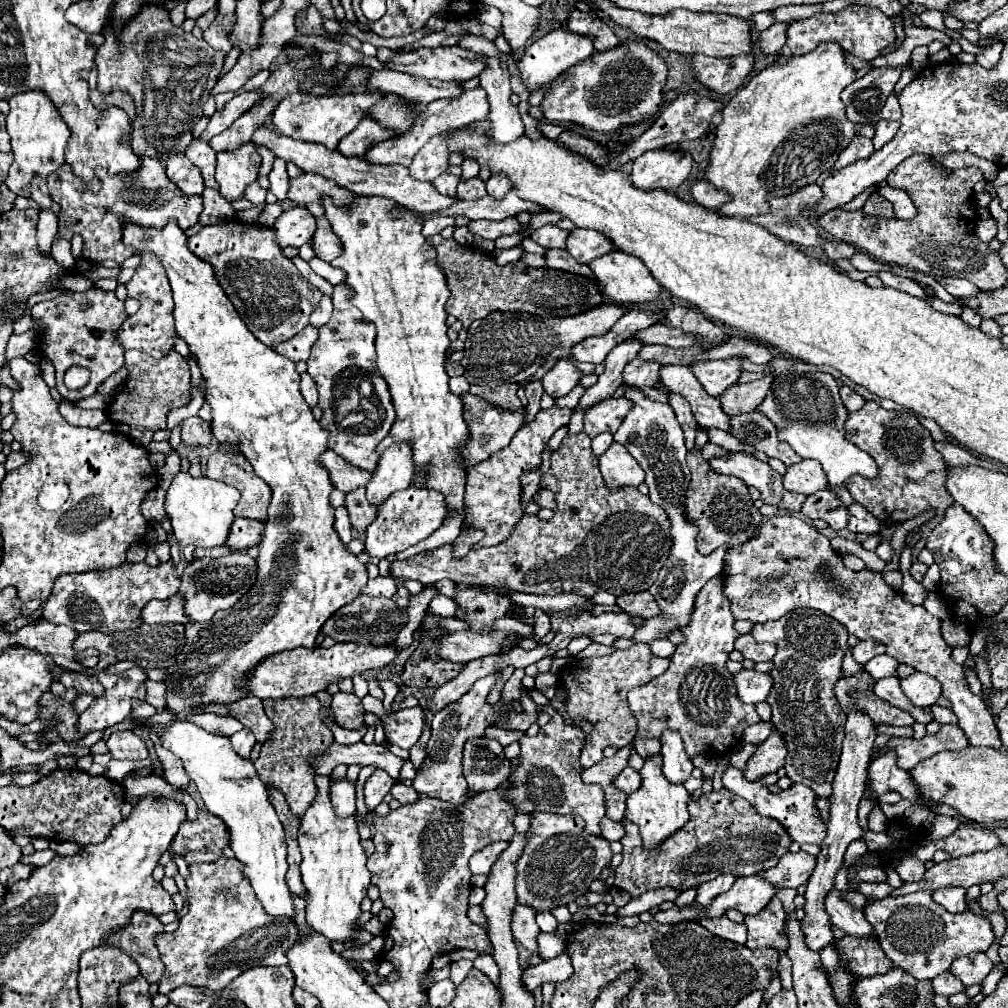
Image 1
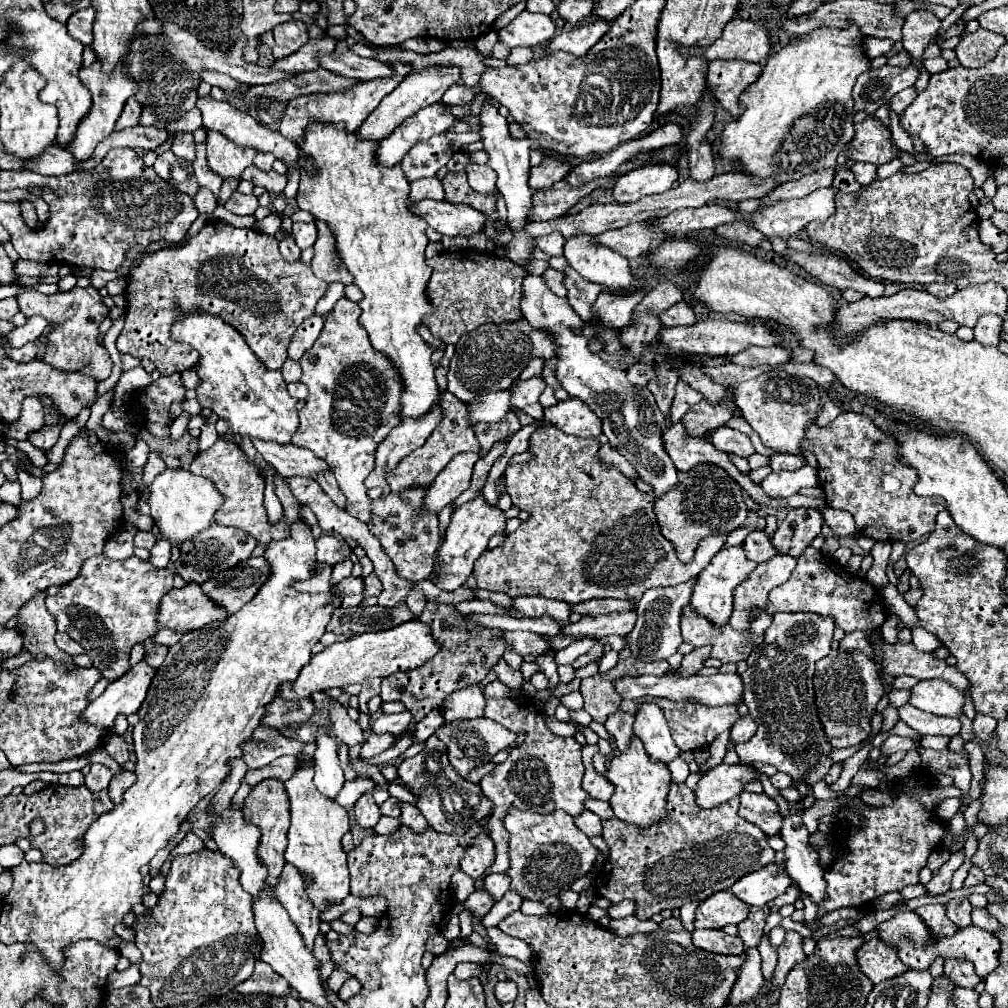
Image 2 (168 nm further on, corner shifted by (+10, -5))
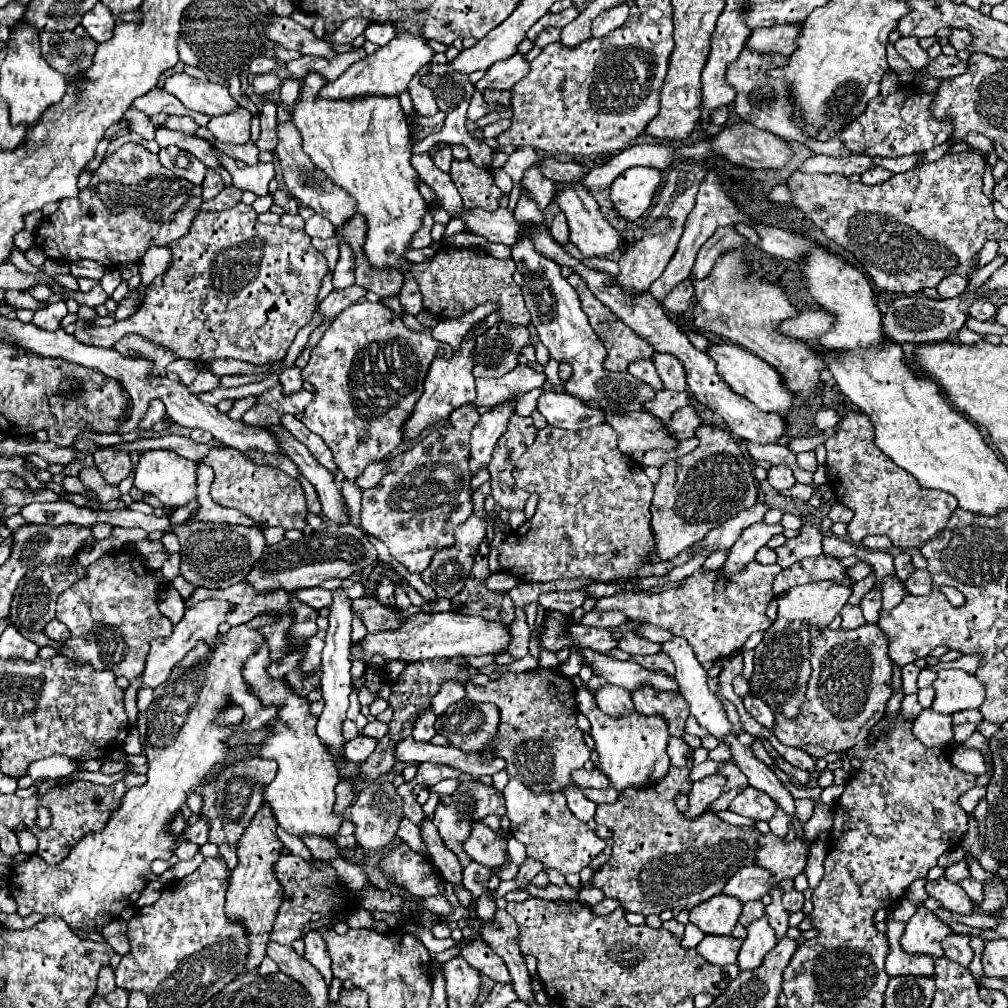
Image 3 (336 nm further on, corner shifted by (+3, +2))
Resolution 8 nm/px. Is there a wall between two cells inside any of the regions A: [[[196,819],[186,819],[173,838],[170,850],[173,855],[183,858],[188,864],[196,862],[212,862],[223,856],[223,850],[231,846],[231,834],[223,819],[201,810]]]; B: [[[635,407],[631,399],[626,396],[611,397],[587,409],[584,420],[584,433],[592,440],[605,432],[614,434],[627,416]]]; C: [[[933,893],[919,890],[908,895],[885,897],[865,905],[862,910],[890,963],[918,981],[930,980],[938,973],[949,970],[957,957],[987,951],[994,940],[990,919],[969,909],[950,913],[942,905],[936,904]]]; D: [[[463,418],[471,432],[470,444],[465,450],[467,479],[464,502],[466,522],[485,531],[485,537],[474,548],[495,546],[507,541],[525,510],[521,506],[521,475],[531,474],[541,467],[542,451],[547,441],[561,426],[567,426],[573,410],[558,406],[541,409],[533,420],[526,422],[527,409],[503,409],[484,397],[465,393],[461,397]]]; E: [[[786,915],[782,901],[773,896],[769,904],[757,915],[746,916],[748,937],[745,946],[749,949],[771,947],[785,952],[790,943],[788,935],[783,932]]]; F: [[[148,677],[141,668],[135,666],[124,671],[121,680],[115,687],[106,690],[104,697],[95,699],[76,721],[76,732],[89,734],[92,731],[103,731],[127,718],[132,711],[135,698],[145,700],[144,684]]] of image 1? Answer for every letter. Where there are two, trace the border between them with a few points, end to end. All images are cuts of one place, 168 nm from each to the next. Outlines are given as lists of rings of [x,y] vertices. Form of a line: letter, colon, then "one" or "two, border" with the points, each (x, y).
A: one
B: one
C: one
D: two, border (526, 423), (514, 434), (504, 448), (493, 452), (483, 460), (468, 467)
E: one
F: one

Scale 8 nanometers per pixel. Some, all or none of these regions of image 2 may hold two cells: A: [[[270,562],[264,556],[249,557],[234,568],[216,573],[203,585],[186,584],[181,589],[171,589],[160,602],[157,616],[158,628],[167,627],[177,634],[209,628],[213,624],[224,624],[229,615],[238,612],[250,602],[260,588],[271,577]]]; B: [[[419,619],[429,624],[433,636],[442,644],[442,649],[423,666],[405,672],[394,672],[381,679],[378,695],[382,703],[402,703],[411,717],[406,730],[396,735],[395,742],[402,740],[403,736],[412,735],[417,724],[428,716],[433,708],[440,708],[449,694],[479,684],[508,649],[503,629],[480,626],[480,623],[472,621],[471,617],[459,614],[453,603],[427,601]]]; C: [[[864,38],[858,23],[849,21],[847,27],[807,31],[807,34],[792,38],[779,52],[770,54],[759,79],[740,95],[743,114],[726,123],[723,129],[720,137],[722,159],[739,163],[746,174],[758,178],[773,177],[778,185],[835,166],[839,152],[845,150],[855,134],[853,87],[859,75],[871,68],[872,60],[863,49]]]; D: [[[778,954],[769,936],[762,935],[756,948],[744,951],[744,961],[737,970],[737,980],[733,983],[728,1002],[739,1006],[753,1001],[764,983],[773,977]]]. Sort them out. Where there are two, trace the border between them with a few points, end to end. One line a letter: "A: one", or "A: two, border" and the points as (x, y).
A: two, border (201, 585), (200, 587), (229, 614)
B: one
C: one
D: two, border (755, 949), (759, 953), (761, 972), (766, 982)

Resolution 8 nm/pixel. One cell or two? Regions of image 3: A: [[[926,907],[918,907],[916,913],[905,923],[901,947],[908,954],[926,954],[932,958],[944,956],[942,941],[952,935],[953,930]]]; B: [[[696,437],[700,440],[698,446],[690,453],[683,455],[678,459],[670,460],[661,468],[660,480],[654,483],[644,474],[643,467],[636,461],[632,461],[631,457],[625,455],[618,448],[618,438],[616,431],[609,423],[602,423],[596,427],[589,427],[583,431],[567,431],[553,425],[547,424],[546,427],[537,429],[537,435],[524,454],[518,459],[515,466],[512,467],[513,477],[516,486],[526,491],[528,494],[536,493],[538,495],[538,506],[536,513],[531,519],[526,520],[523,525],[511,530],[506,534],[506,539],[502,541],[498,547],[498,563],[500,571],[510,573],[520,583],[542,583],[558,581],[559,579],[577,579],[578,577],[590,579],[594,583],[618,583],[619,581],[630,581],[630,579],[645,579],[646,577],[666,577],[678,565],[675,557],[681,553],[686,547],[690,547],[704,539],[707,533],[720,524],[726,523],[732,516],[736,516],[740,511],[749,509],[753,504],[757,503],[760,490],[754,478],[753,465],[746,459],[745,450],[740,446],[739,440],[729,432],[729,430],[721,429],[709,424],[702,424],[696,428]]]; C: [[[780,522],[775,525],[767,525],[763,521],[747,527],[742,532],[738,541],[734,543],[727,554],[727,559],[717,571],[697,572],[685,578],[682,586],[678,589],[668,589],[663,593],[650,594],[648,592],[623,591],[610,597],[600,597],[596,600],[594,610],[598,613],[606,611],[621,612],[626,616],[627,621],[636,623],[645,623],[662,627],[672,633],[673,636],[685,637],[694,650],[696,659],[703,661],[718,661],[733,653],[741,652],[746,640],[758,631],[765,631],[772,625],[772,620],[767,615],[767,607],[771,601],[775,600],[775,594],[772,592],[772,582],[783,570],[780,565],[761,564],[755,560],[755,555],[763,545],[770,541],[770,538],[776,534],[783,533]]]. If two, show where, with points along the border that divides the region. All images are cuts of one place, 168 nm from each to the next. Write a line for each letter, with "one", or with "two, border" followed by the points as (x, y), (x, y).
A: one
B: two, border (655, 485), (649, 504), (651, 531), (656, 542), (651, 558), (655, 561), (673, 559)
C: two, border (755, 560), (734, 574), (723, 591), (714, 588), (719, 570)

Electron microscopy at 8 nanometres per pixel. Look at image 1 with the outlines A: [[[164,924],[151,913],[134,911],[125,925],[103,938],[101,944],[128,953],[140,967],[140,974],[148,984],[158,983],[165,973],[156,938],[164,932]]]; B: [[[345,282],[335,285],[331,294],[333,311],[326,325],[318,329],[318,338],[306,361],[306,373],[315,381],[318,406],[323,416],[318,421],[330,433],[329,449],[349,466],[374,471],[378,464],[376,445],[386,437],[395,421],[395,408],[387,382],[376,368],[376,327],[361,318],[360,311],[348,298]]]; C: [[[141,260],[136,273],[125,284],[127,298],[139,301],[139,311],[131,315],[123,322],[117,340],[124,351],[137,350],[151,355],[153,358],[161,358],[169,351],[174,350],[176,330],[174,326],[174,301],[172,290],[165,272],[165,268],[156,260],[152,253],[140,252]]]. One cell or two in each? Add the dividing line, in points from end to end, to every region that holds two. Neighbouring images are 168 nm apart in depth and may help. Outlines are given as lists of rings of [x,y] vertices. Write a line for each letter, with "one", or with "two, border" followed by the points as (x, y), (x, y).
A: one
B: one
C: one

